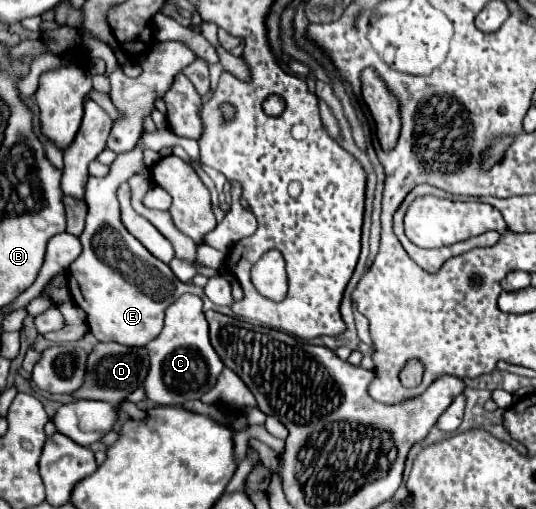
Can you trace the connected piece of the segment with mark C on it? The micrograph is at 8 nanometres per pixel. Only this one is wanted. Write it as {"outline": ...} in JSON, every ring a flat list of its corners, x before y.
{"outline":[[186,293,166,309,162,333,146,345,150,353,150,371,144,381,146,395,156,405,182,405,190,399,200,399,214,387,218,375,224,369,220,357,210,345,208,323,202,311,202,299]]}

